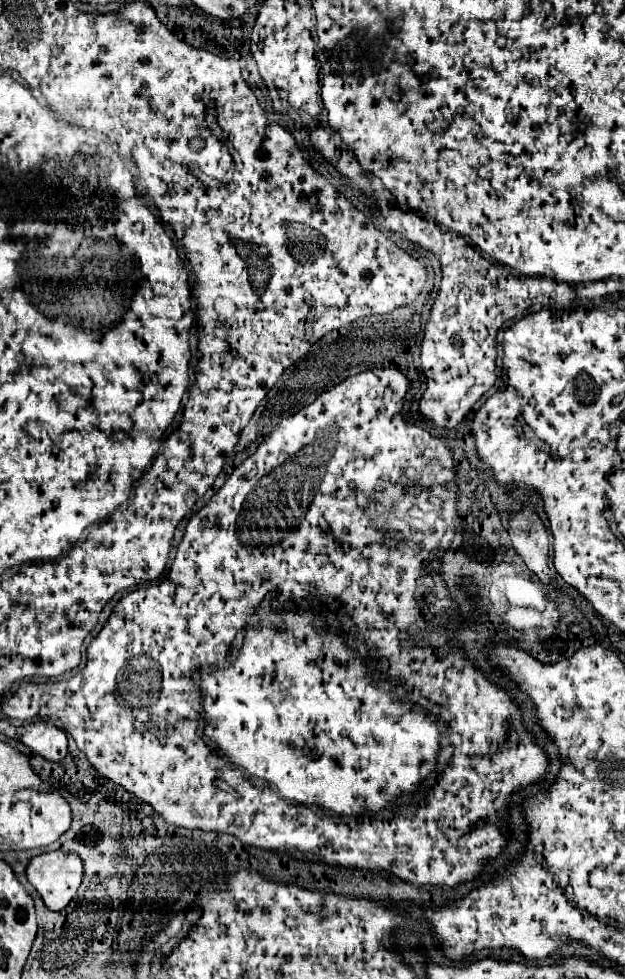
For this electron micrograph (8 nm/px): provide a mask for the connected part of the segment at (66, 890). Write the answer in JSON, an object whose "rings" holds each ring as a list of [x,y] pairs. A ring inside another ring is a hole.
{"rings":[[[45,852],[31,858],[27,878],[51,910],[63,910],[83,882],[83,860],[77,852]]]}

